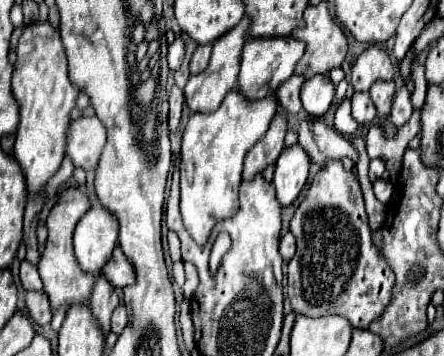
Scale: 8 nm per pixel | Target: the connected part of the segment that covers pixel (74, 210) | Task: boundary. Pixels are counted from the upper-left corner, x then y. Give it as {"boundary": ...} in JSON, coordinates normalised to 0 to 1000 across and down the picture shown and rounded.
{"boundary":[[[149,531],[144,542],[135,542],[131,570],[122,576],[122,587],[108,604],[108,677],[104,677],[104,699],[90,716],[90,739],[86,739],[86,761],[99,795],[99,817],[113,834],[113,862],[117,879],[144,857],[162,862],[176,851],[198,851],[198,829],[207,823],[216,772],[198,772],[194,761],[180,756],[180,744],[171,739],[167,722],[167,694],[162,694],[162,660],[167,660],[167,638],[180,621],[180,610],[203,587],[203,559],[185,531]]]}

